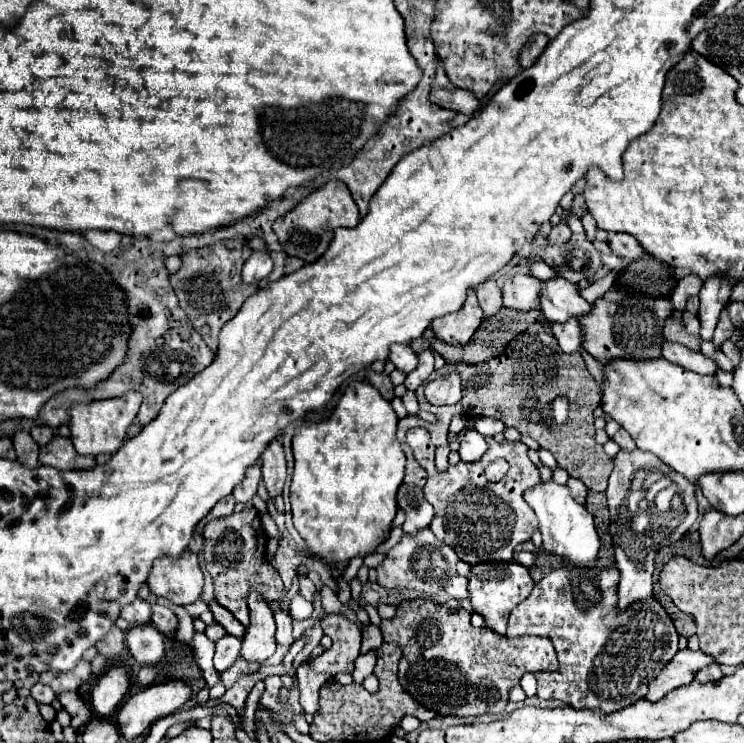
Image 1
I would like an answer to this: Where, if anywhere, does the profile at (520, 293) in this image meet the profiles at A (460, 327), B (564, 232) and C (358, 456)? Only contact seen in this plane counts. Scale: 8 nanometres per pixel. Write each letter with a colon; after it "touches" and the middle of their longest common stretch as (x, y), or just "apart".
A: apart
B: apart
C: apart

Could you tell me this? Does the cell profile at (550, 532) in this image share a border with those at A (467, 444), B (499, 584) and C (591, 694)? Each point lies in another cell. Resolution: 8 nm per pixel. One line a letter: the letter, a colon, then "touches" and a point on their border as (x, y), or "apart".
A: apart
B: apart
C: touches (597, 585)

